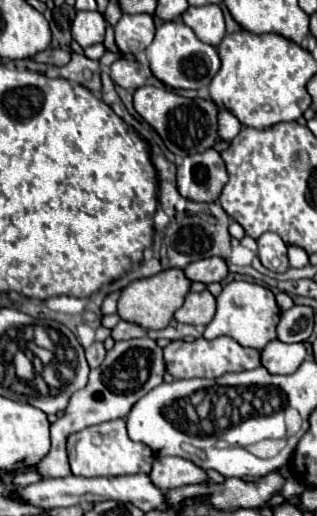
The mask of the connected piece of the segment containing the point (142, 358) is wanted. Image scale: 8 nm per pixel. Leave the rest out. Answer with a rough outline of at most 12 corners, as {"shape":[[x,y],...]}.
{"shape":[[154,339],[116,341],[50,427],[42,477],[68,477],[66,437],[126,417],[164,381]]}

